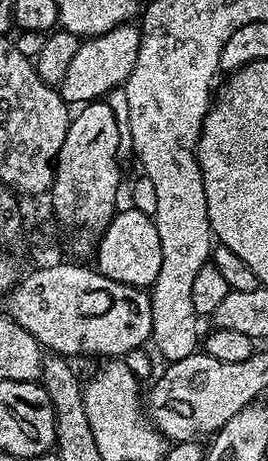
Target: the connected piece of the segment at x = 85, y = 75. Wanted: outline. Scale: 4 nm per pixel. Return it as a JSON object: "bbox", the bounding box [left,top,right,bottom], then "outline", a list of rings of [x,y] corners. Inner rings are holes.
{"bbox":[57,23,141,107],"outline":[[[135,23],[118,25],[108,33],[80,40],[77,55],[73,55],[65,77],[57,86],[61,99],[68,106],[82,107],[92,101],[106,98],[120,87],[126,86],[129,75],[137,63],[137,51],[141,47],[140,26]]]}

